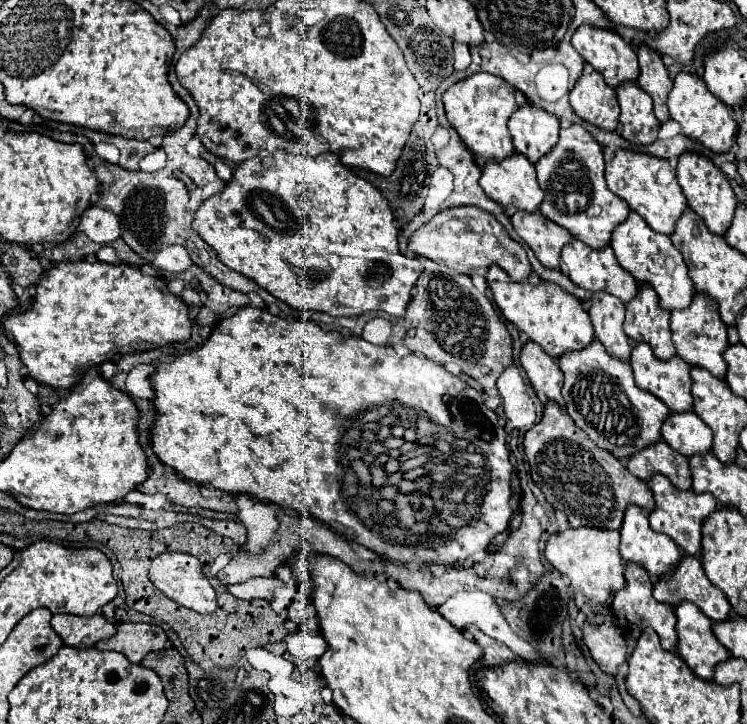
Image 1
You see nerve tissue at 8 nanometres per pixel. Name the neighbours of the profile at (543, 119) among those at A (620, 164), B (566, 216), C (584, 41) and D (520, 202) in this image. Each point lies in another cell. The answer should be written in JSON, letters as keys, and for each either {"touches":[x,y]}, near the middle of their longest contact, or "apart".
{"A":"apart","B":{"touches":[552,145]},"C":"apart","D":{"touches":[524,155]}}

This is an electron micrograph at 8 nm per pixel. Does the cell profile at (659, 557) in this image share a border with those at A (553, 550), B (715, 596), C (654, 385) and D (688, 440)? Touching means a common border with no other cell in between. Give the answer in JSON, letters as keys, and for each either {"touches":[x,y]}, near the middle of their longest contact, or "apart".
{"A":{"touches":[618,547]},"B":{"touches":[672,571]},"C":"apart","D":"apart"}

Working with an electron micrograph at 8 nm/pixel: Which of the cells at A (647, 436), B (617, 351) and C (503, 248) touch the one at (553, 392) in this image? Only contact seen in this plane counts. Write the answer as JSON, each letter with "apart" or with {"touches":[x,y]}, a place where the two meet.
{"A":{"touches":[561,382]},"B":"apart","C":"apart"}

